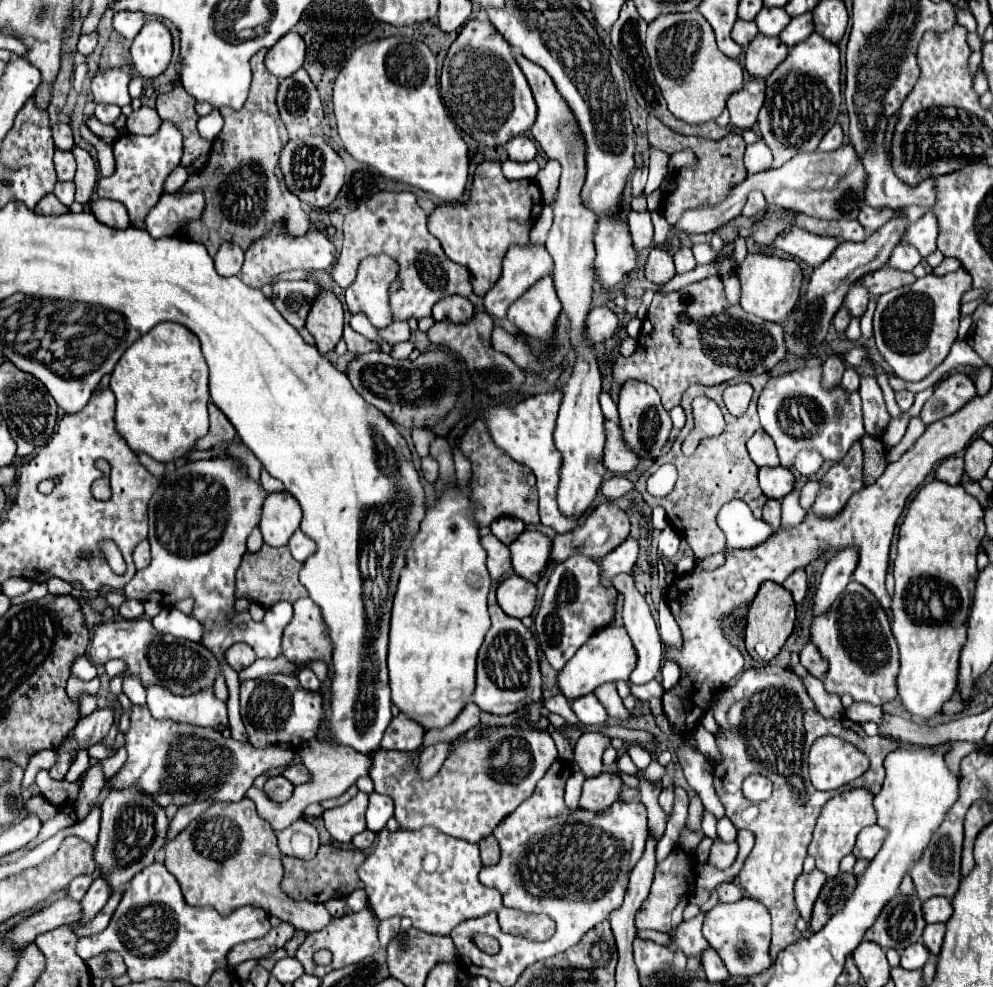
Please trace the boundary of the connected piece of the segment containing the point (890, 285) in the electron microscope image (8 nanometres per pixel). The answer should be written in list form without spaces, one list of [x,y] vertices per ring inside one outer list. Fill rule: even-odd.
[[[883,266],[881,270],[875,270],[867,276],[863,276],[859,282],[869,290],[871,296],[881,296],[895,288],[913,284],[915,276],[911,272],[899,272],[899,270],[891,270],[889,266]]]

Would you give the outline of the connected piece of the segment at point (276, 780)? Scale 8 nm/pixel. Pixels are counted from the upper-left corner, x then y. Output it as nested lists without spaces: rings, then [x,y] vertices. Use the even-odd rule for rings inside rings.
[[[273,776],[265,784],[265,794],[275,802],[285,802],[293,794],[293,784],[287,782],[287,778],[283,778],[283,776]]]

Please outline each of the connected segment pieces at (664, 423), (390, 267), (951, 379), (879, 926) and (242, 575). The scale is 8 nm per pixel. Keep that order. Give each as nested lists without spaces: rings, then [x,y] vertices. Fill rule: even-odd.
[[[627,380],[621,388],[619,402],[619,422],[621,422],[621,438],[623,442],[639,456],[639,458],[651,458],[657,460],[661,456],[661,448],[669,440],[671,432],[671,418],[669,412],[661,406],[659,394],[653,386],[639,382],[639,380]]]
[[[387,254],[365,258],[357,268],[355,282],[347,288],[347,306],[351,314],[365,312],[375,328],[391,324],[389,284],[397,278],[399,264]]]
[[[965,372],[949,374],[941,382],[937,382],[933,396],[923,404],[921,420],[925,424],[933,424],[933,422],[957,412],[975,396],[977,396],[975,382],[969,374],[965,374]]]
[[[899,894],[893,902],[889,902],[875,924],[867,930],[865,940],[879,944],[883,950],[895,948],[897,952],[905,950],[907,946],[921,942],[923,928],[927,926],[921,902],[913,896]]]
[[[263,546],[257,554],[245,554],[241,566],[239,566],[239,576],[237,576],[237,598],[249,596],[253,602],[259,602],[263,608],[271,608],[275,602],[295,602],[299,598],[307,596],[305,586],[299,582],[299,570],[301,562],[297,562],[287,546],[281,548],[271,548]]]

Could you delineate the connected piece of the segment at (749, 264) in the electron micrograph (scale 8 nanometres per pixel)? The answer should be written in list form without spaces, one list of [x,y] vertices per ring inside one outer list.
[[[747,254],[745,260],[735,268],[735,274],[741,282],[739,304],[745,312],[755,314],[763,320],[781,324],[793,310],[801,292],[801,268],[793,260],[783,260],[767,254]]]

